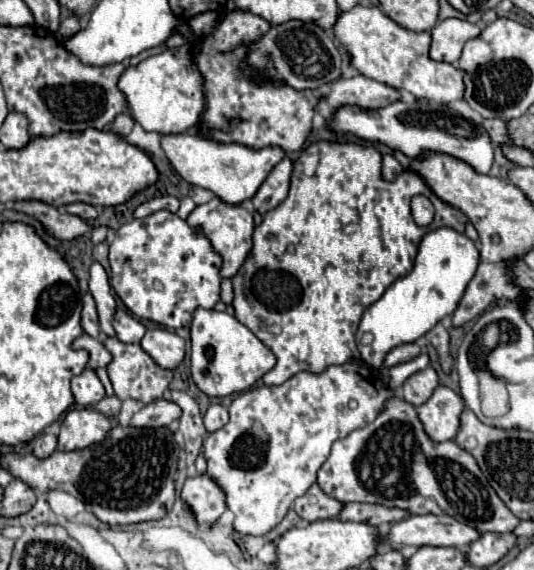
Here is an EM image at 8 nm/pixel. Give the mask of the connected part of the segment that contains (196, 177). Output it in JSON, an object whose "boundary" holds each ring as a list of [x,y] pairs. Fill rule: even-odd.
{"boundary":[[[191,133],[181,135],[165,135],[161,139],[161,147],[173,165],[173,169],[191,185],[213,191],[221,201],[229,205],[239,205],[247,199],[253,199],[261,183],[267,179],[269,171],[285,157],[279,147],[265,147],[259,151],[247,149],[243,145],[223,145],[211,139],[203,139]]]}

